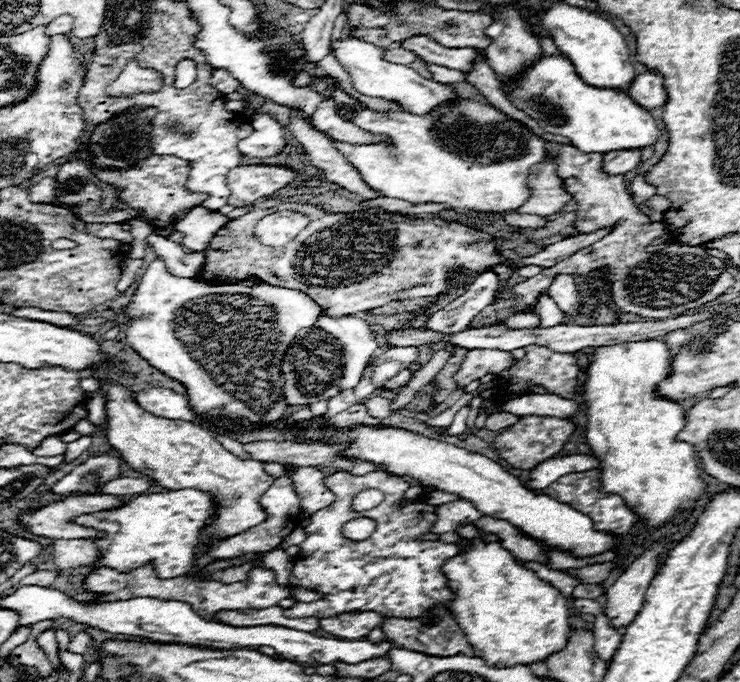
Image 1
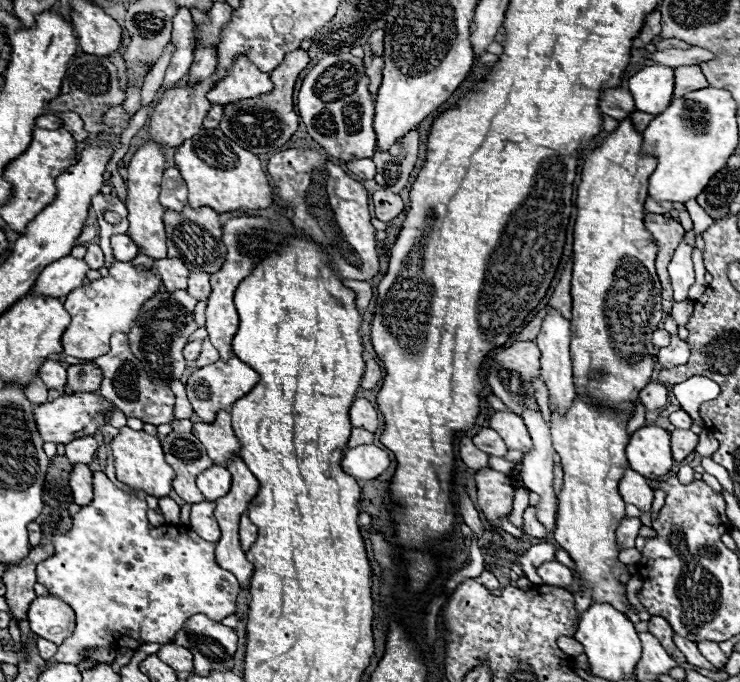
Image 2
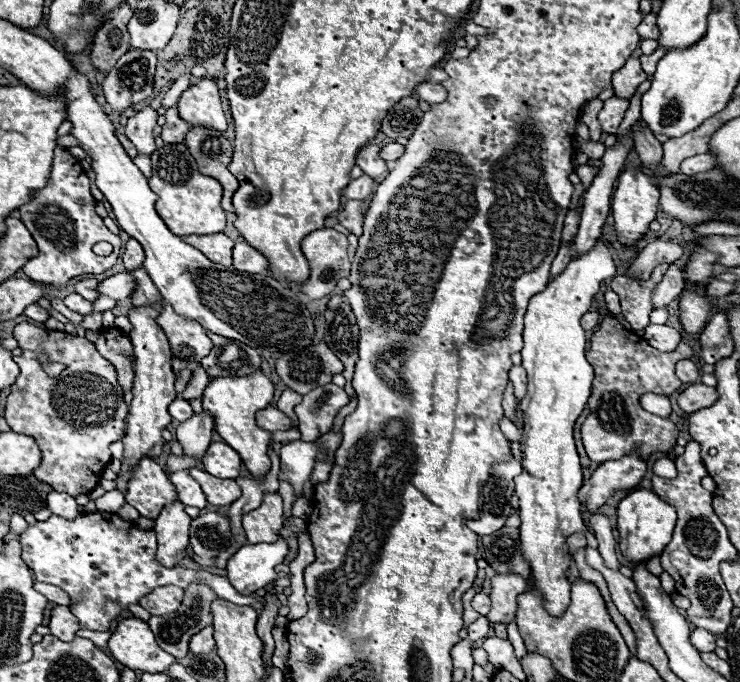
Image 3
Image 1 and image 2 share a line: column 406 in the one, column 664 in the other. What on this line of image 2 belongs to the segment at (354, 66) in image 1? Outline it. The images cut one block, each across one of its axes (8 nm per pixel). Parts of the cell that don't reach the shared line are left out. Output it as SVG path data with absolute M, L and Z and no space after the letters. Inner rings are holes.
M648 66L636 72L630 80L630 92L636 102L636 110L658 116L672 102L674 70L668 66Z

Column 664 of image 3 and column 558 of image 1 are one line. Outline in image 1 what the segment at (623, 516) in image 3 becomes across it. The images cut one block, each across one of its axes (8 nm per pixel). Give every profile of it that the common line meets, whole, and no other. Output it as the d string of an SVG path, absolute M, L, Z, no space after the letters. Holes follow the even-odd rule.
M352 426L342 430L318 430L326 436L322 440L326 444L336 440L352 440L354 444L346 452L348 458L374 462L388 472L396 472L396 476L408 474L420 480L424 486L434 486L436 490L458 494L460 498L470 500L482 514L508 520L522 532L528 532L528 536L532 536L534 540L544 540L544 544L562 544L562 548L576 548L580 556L596 556L596 552L606 552L616 542L612 540L612 536L596 532L592 528L592 520L588 520L588 516L576 512L574 508L568 508L568 504L560 504L550 496L526 490L516 476L512 476L498 462L488 460L486 456L470 454L464 448L450 446L402 428Z

